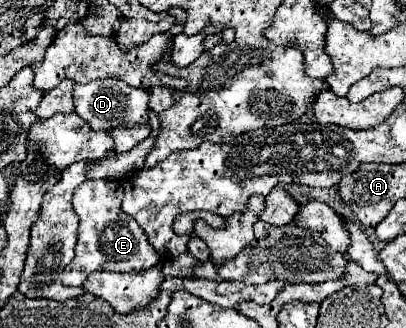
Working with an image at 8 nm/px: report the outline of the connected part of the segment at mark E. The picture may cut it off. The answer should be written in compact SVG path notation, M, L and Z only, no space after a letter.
M84 181L72 197L74 211L80 219L76 257L66 265L62 273L62 283L72 287L82 287L86 277L94 271L116 271L130 273L150 269L160 263L160 255L148 243L146 233L134 221L134 217L122 211L122 185L118 181Z

